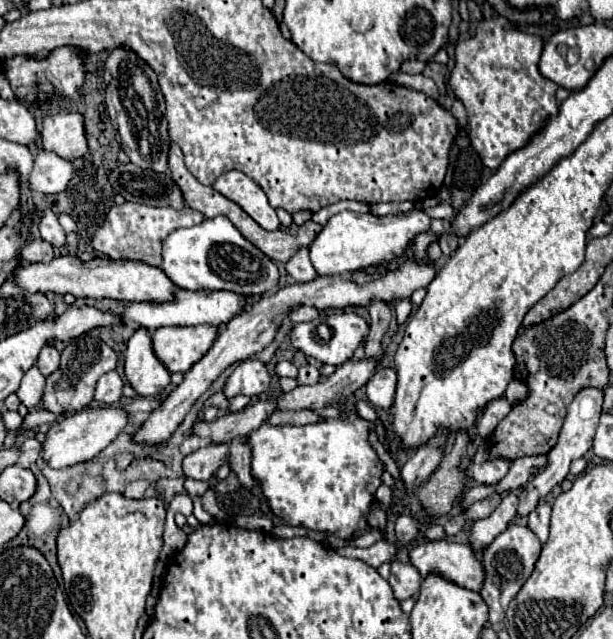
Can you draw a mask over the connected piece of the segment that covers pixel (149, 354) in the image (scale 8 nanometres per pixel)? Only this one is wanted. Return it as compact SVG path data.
M137 328L125 352L125 376L141 396L157 396L171 384L171 372L155 356L151 330Z

